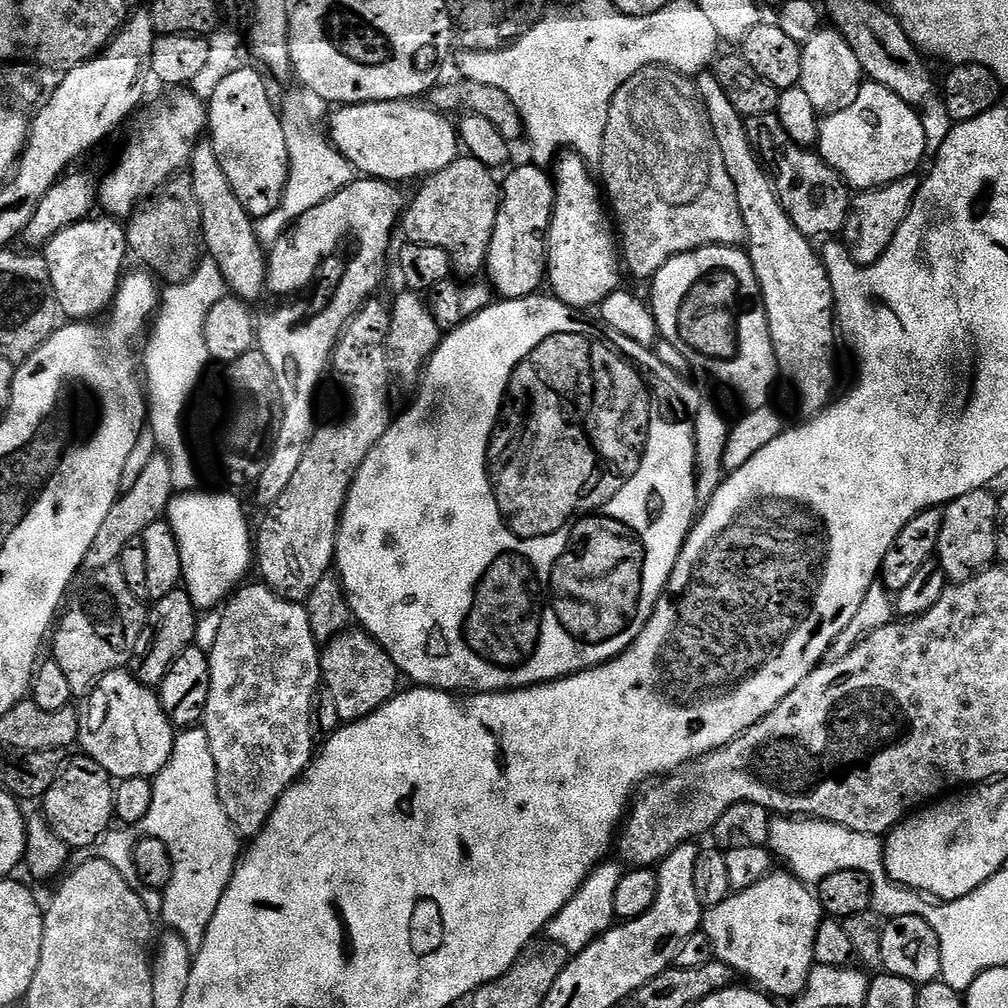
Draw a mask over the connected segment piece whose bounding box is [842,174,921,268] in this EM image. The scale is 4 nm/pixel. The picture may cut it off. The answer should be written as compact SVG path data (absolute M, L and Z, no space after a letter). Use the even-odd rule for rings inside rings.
M913 174L898 178L881 188L860 190L853 195L848 218L844 223L842 243L855 264L868 268L878 262L882 254L886 254L890 242L894 242L894 234L898 234L898 228L902 226L906 214L910 214L910 206L918 194L920 182L921 177Z

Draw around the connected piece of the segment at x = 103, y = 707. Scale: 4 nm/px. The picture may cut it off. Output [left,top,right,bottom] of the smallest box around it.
[78,670,177,781]

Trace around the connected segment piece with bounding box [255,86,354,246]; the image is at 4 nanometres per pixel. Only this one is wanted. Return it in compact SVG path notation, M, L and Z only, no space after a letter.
M296 86L296 89L285 98L284 105L282 103L279 105L278 111L282 122L282 130L286 134L286 150L290 154L290 166L288 167L286 190L282 194L282 202L278 206L278 210L274 210L274 214L266 214L255 221L256 233L261 244L265 246L276 244L278 238L282 238L282 234L287 232L298 218L302 218L302 214L306 214L306 210L314 210L314 206L326 202L326 198L330 198L341 192L346 186L350 186L354 179L352 164L346 162L346 158L342 158L342 154L332 145L325 125L324 128L320 125L320 119L324 115L324 119L329 115L330 105L322 98L318 98L318 94L314 94L314 90Z

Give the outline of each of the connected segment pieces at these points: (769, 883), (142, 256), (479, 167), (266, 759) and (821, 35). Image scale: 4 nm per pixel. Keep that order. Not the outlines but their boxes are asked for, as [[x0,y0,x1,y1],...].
[[702,870,825,1002],[126,174,202,285],[402,155,502,278],[202,582,322,838],[798,26,866,114]]

